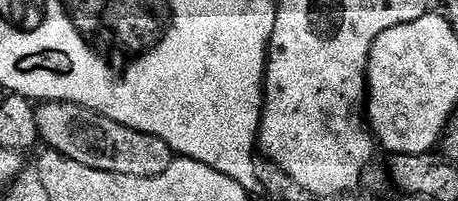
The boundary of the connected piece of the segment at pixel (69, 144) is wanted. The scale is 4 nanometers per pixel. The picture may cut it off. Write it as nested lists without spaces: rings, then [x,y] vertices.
[[[43,102],[36,107],[37,136],[50,150],[59,152],[75,164],[83,164],[99,172],[119,176],[154,178],[163,176],[175,157],[171,147],[163,144],[159,136],[144,134],[127,128],[94,110],[70,102]]]

